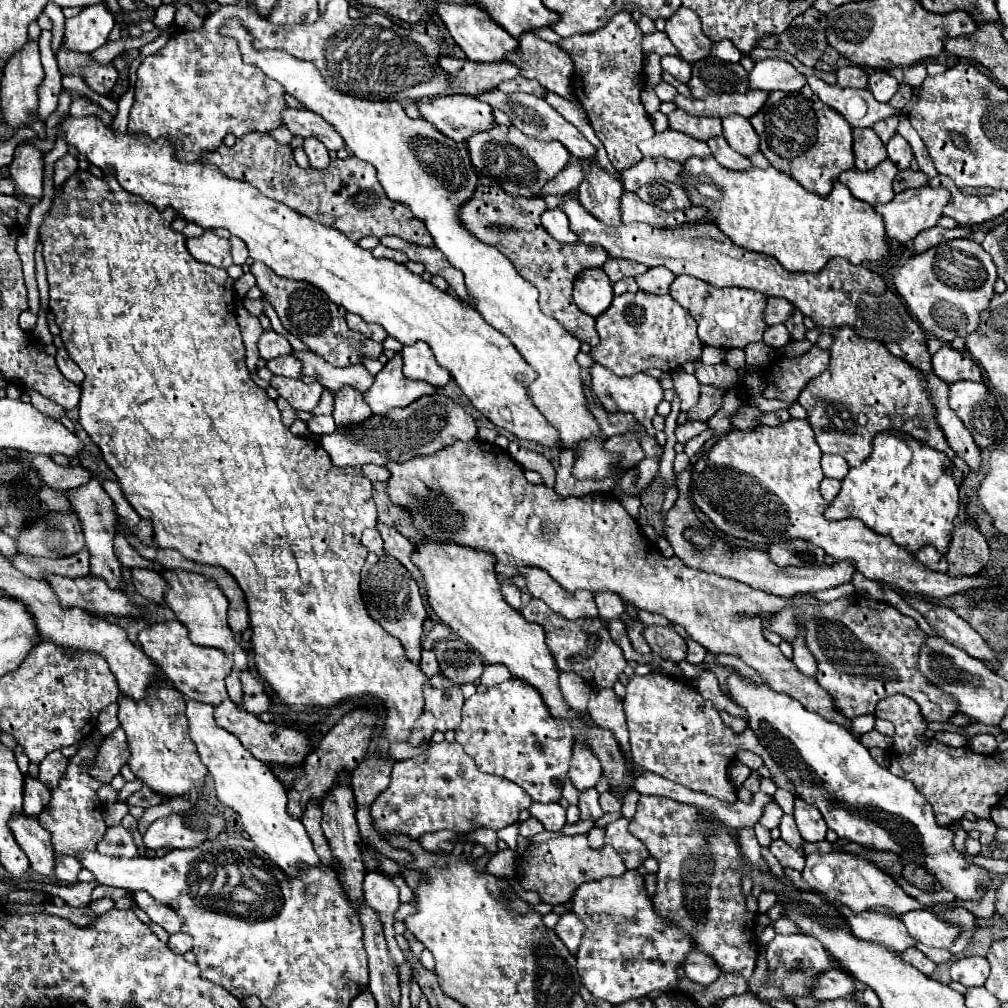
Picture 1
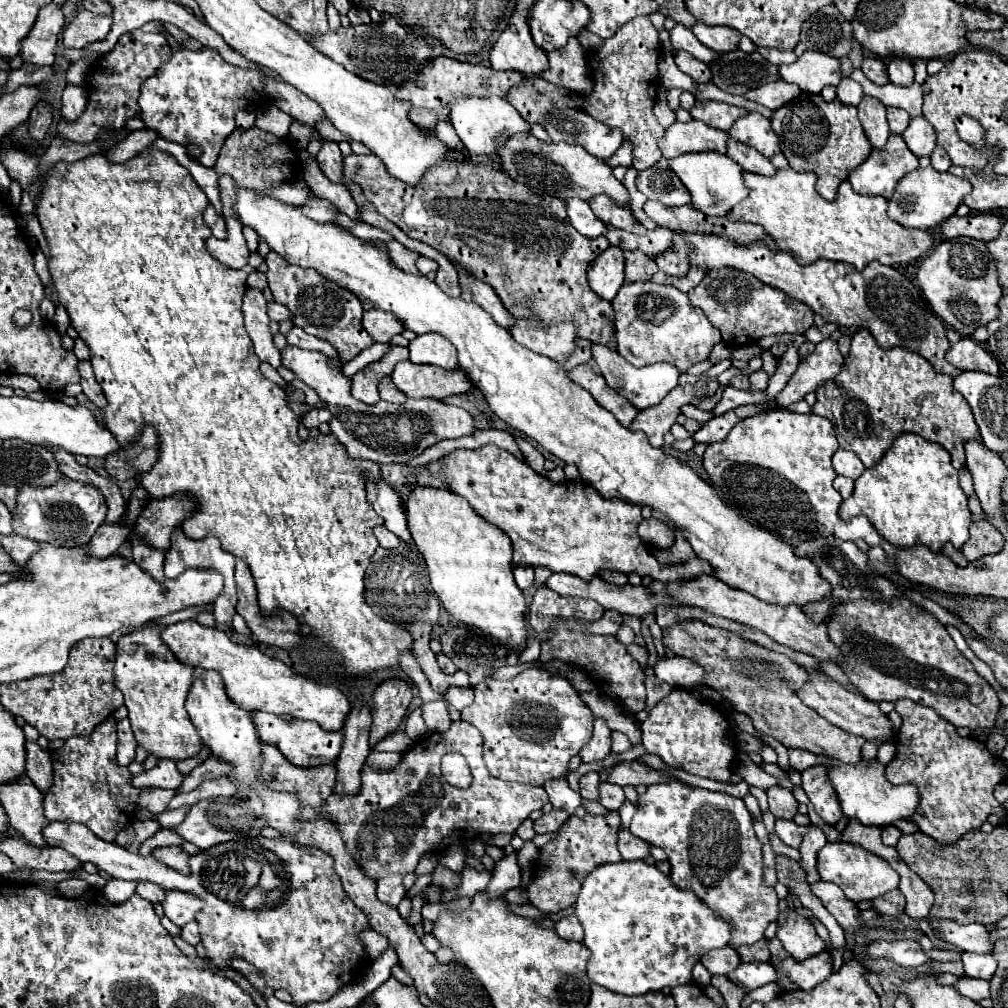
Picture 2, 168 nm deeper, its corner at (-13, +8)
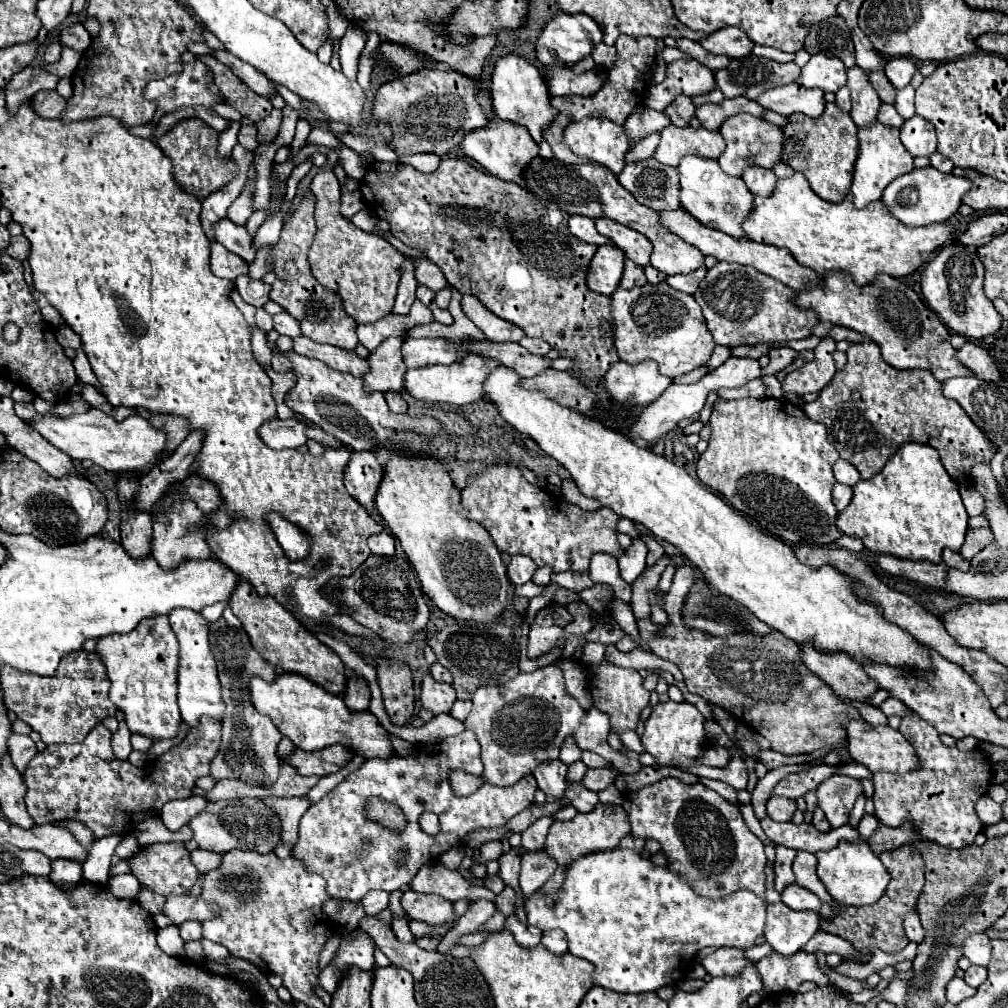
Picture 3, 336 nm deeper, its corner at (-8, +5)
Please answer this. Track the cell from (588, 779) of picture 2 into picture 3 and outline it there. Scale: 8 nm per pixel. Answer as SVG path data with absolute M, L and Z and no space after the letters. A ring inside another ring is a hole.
M582 760L574 762L572 766L568 766L568 782L582 782L584 774L586 774L586 764Z

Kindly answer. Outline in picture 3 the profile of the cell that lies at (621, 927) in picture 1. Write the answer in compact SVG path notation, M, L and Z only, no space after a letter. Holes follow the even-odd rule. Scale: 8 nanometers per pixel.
M614 848L578 858L570 864L568 878L556 896L542 896L534 892L524 902L528 922L540 930L562 928L568 938L568 952L584 956L594 964L594 982L602 988L620 994L654 992L662 986L674 986L684 976L686 960L692 960L706 946L748 948L764 932L764 902L748 890L730 894L726 898L710 900L698 896L688 882L668 868L654 866L634 850Z

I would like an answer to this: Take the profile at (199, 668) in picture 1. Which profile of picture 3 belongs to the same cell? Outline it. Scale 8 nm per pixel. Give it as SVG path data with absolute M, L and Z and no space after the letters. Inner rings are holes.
M278 672L272 682L250 676L250 702L260 712L274 720L282 734L286 734L302 750L320 750L330 744L352 744L354 752L368 758L390 758L392 744L388 732L376 722L370 712L350 712L342 698L326 692L322 686L310 682L300 674Z

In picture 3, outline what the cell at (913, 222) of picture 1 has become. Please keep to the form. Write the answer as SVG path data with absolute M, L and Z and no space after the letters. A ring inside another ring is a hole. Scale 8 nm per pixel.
M932 166L912 170L906 176L896 178L884 190L882 202L888 206L890 214L906 226L928 226L934 222L948 220L958 206L962 204L962 196L970 190L970 180L954 174L942 174Z

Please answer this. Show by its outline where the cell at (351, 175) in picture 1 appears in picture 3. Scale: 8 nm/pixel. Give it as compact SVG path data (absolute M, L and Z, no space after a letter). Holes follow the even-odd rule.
M442 158L438 170L432 174L422 174L414 166L398 162L374 162L366 168L360 190L369 210L379 219L385 219L390 224L390 232L406 246L420 250L440 266L450 286L462 294L474 294L490 312L522 328L526 336L542 338L552 348L558 348L562 356L574 358L576 368L584 376L602 378L618 362L610 296L596 294L586 286L586 272L598 246L570 234L570 214L536 198L516 182L500 180L464 160L448 158Z

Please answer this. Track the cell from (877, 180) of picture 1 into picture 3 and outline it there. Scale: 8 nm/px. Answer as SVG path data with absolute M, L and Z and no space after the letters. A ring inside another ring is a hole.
M874 122L872 126L866 126L866 128L858 128L858 140L860 140L860 152L854 166L854 180L852 180L850 192L854 196L854 206L864 208L868 202L880 200L884 188L892 180L914 170L914 158L900 142L898 128L888 128L880 122Z

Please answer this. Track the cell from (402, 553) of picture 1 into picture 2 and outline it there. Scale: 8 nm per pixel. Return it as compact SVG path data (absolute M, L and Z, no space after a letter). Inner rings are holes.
M365 479L367 481L367 503L385 519L385 527L393 531L405 543L411 541L411 533L407 529L405 511L401 507L401 497L383 481L379 479Z

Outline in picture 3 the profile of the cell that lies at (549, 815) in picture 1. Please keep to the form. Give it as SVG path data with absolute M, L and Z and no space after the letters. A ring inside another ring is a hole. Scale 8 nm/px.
M556 758L552 762L538 766L534 770L534 778L538 782L538 788L548 798L564 798L564 794L566 794L566 772L568 772L568 766Z

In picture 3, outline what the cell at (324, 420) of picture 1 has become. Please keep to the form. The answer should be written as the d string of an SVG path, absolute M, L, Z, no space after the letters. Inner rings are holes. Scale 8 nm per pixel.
M296 418L290 420L272 420L266 422L258 434L260 438L274 450L282 450L282 448L298 448L302 444L306 444L306 428L308 422L300 422Z

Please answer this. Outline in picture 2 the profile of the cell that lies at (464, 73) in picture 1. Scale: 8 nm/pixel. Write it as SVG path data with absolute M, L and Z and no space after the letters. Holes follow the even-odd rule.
M437 57L419 71L419 77L403 83L397 89L395 97L411 103L409 119L415 127L427 133L435 133L435 127L439 121L449 121L449 101L453 95L455 97L505 97L507 91L521 81L523 77L519 77L517 71L499 73L483 65L471 65L471 63L461 63L449 57Z

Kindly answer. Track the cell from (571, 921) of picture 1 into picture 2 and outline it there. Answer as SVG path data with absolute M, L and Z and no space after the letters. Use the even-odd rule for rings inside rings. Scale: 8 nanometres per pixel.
M567 915L555 923L555 933L567 941L583 941L583 927L575 915Z

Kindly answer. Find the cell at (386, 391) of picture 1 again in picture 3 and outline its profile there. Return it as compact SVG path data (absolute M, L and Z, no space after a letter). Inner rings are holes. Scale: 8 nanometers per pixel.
M468 356L468 360L454 362L450 366L426 366L426 368L412 368L404 376L404 390L414 396L416 400L426 402L448 402L448 404L470 404L480 398L484 398L482 382L490 374L492 368L496 368L498 362L482 356Z

